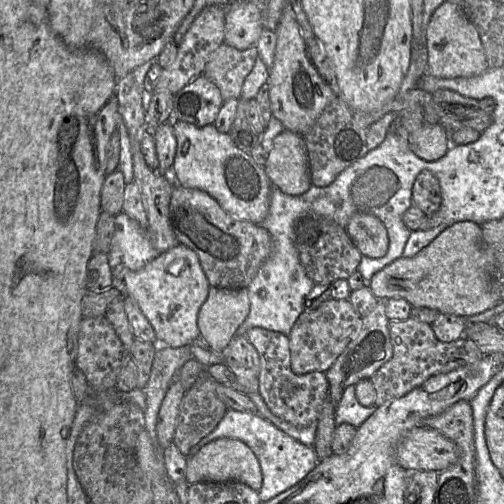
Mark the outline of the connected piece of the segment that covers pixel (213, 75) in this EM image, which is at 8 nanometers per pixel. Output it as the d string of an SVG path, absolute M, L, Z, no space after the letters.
M222 43L209 56L203 75L218 87L223 101L239 99L244 80L252 71L257 57L256 46L238 50Z

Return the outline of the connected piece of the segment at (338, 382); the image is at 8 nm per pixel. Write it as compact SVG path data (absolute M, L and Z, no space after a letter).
M379 300L371 312L361 319L361 327L357 335L329 367L325 375L328 381L328 398L337 406L342 394L350 385L356 385L363 379L369 379L393 354L389 335L389 319L385 313L385 301Z

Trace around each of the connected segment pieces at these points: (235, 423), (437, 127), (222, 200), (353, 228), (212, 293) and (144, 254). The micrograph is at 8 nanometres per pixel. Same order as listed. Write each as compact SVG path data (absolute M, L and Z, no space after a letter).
M228 409L216 428L191 448L186 461L196 455L205 445L220 438L238 439L255 454L262 471L262 486L258 491L261 502L267 502L298 484L318 463L313 446L298 442L257 413L233 409Z
M423 123L420 128L408 134L410 150L424 161L432 162L442 158L450 148L449 132L439 123Z
M173 118L169 122L177 140L170 172L172 180L182 187L207 192L230 215L261 225L269 211L272 187L264 168L240 150L228 133L219 132L214 124L198 127Z
M355 213L349 219L346 230L362 256L376 259L387 253L387 230L378 217Z
M210 286L208 297L198 313L199 337L206 341L211 351L222 354L246 319L249 309L247 288Z
M123 210L114 216L114 234L107 254L111 269L123 265L131 271L142 269L159 255L147 230Z

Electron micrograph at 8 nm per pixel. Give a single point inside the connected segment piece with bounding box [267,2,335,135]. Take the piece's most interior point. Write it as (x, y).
(298, 94)

